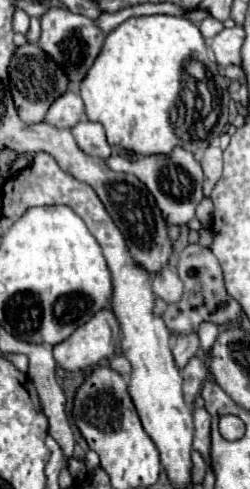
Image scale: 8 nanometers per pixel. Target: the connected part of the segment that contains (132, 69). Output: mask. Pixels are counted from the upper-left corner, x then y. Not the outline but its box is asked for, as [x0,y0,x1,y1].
[80,16,230,156]

